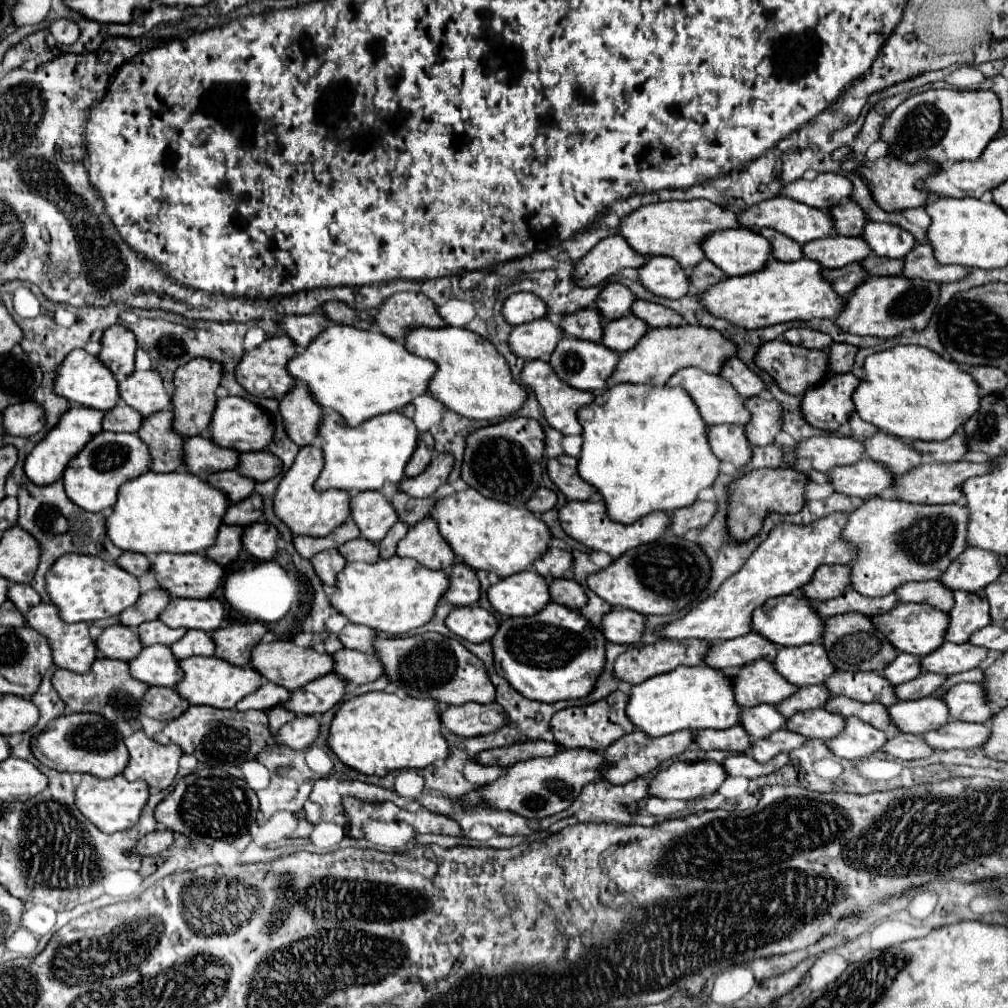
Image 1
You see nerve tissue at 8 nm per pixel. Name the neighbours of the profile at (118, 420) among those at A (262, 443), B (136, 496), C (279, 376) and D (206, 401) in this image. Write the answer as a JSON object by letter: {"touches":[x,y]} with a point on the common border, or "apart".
{"A":"apart","B":"apart","C":"apart","D":"apart"}

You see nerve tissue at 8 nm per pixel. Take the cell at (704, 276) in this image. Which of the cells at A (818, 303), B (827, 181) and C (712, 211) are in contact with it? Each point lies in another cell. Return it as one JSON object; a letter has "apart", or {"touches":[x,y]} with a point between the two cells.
{"A":{"touches":[714,284]},"B":"apart","C":{"touches":[697,264]}}

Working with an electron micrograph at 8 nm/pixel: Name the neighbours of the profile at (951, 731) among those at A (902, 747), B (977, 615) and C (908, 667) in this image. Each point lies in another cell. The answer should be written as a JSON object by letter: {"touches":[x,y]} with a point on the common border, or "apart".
{"A":{"touches":[927,742]},"B":"apart","C":"apart"}

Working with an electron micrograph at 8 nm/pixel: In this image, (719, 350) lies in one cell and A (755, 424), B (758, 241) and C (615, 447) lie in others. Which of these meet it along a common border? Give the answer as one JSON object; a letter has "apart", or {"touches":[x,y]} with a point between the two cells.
{"A":"apart","B":"apart","C":{"touches":[638,382]}}

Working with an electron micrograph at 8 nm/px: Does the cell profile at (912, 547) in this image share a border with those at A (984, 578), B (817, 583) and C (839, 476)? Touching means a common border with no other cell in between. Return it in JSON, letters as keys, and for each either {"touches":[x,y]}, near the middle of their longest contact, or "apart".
{"A":{"touches":[952,561]},"B":{"touches":[850,575]},"C":{"touches":[868,497]}}

